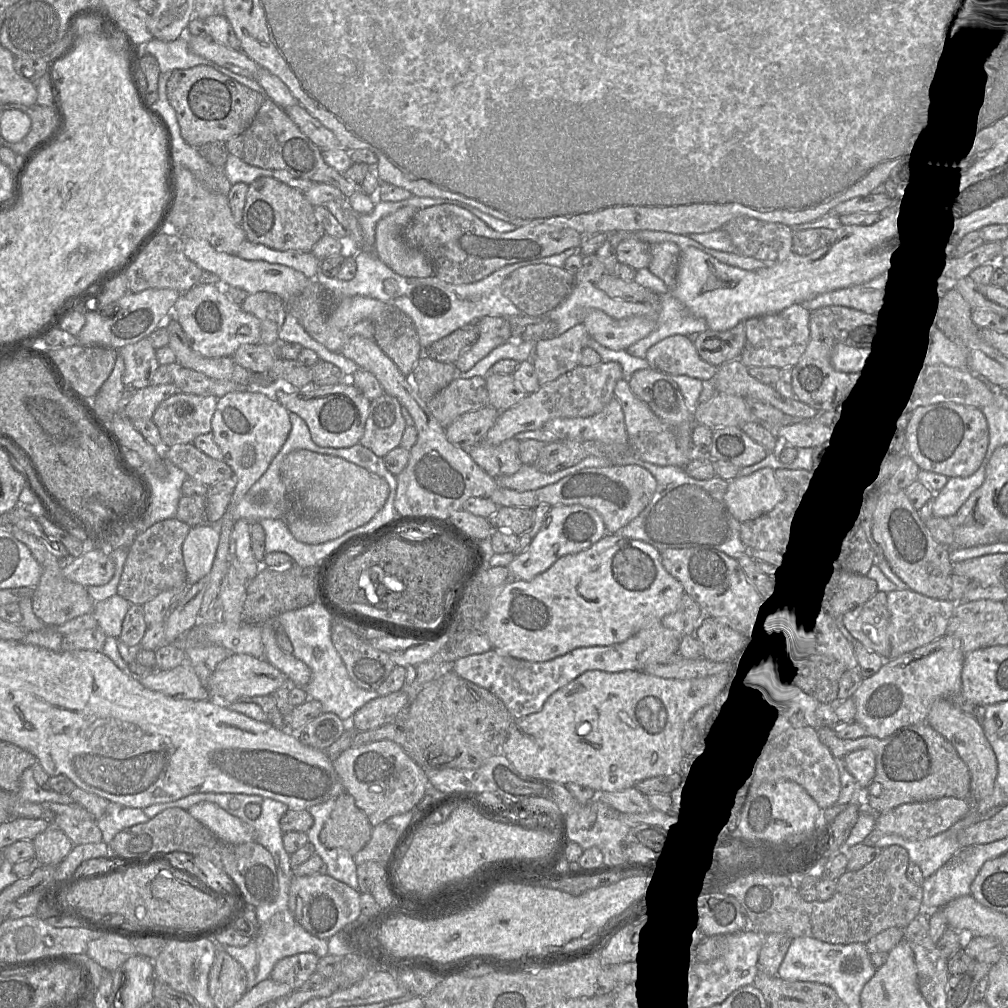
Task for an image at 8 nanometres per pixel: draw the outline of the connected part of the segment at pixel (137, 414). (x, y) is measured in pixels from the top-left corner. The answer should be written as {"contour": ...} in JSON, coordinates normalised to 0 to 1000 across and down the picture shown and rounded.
{"contour":[[[171,380],[159,383],[147,383],[135,387],[122,410],[129,416],[151,417],[154,407],[160,399],[180,388]]]}

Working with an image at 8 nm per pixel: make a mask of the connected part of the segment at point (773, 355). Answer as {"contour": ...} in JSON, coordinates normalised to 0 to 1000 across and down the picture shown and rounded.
{"contour":[[[787,302],[772,311],[739,317],[740,339],[733,356],[740,364],[787,365],[802,343],[804,314],[804,308],[796,302]]]}

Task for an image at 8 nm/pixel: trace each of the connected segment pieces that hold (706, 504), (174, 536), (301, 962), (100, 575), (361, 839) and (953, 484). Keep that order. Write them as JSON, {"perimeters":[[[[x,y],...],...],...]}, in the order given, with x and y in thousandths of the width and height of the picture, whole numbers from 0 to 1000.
{"perimeters":[[[[633,455],[627,461],[632,460],[650,473],[652,485],[643,502],[610,531],[640,538],[655,549],[667,544],[708,544],[732,556],[743,548],[734,534],[735,519],[724,509],[718,496],[722,477],[712,472],[690,476],[679,464],[671,462],[654,462]]],[[[175,513],[159,517],[134,534],[127,546],[127,553],[116,582],[116,590],[130,599],[143,600],[158,588],[171,583],[183,582],[186,567],[181,542],[189,523]]],[[[311,945],[283,949],[273,956],[268,970],[286,976],[291,982],[296,982],[313,963],[315,953],[316,949]]],[[[98,544],[82,549],[62,564],[65,574],[83,582],[102,581],[111,574],[113,568],[114,561],[108,548]]],[[[342,785],[333,792],[332,801],[323,813],[316,832],[323,841],[340,841],[351,849],[367,834],[369,822],[362,807]]],[[[978,457],[961,473],[941,473],[938,481],[927,489],[926,512],[937,514],[945,512],[961,492],[975,480],[977,468]]]]}

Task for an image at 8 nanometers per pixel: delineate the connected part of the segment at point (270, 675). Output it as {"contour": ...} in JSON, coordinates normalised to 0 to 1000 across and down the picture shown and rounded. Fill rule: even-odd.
{"contour":[[[228,648],[224,654],[215,660],[205,675],[204,682],[208,687],[208,694],[230,698],[238,691],[269,689],[286,677],[286,673],[263,653]]]}

